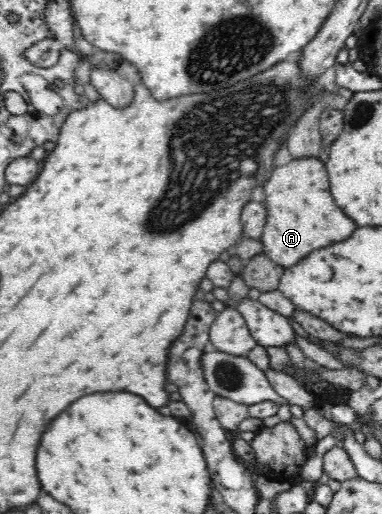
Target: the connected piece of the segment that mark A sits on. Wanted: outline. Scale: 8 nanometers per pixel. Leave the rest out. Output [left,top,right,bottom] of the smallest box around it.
[260,158,357,269]

